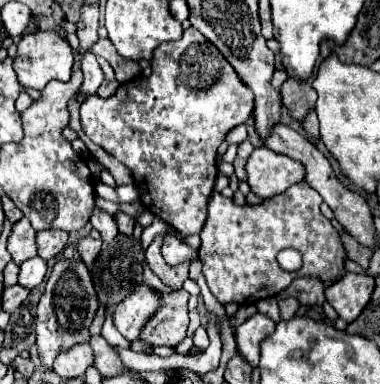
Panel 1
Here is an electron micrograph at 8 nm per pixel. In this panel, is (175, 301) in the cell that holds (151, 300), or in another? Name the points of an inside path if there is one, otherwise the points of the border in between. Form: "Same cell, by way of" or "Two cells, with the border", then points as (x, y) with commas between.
Two cells, with the border (139, 339), (144, 326), (149, 324), (150, 320), (156, 315), (156, 312), (163, 308), (163, 293)

